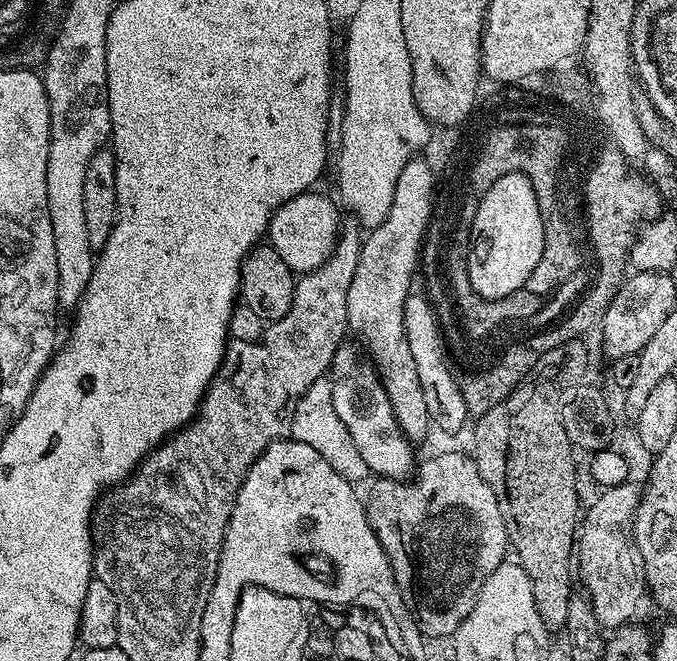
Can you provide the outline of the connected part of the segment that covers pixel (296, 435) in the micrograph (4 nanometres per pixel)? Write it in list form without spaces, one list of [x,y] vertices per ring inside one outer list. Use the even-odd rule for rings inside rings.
[[[325,378],[314,382],[314,386],[310,386],[306,394],[296,403],[290,421],[290,436],[291,439],[306,442],[306,446],[318,450],[318,454],[322,454],[322,458],[326,458],[326,462],[330,462],[330,466],[334,466],[334,470],[342,474],[342,478],[353,482],[369,479],[370,473],[366,461],[358,452],[358,446],[354,444],[354,438],[350,436],[346,422],[342,422],[338,410],[334,408],[331,379]]]

